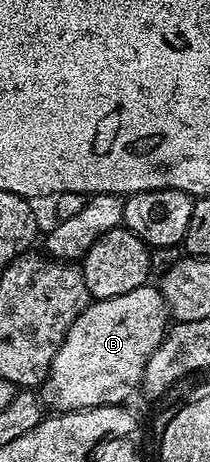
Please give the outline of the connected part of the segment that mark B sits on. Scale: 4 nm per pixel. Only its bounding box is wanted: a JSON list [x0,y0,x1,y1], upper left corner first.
[50,284,168,411]

